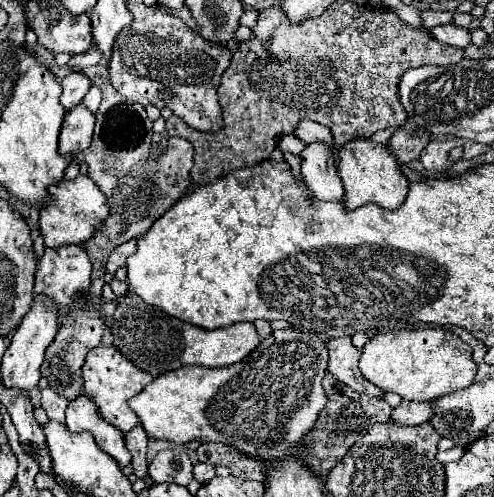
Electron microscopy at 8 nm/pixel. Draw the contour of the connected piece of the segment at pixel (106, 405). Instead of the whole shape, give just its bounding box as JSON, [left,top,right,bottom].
[82,346,154,432]

